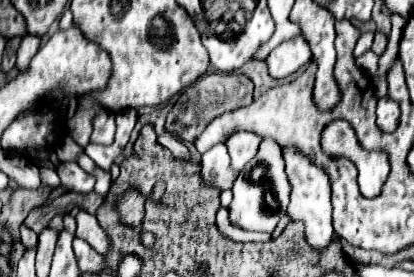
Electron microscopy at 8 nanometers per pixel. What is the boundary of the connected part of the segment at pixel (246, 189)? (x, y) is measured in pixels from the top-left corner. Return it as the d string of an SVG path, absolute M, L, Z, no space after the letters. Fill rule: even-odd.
M264 138L259 145L257 156L239 172L235 184L233 184L233 202L229 206L229 218L233 224L237 224L243 230L255 230L255 232L273 232L281 214L285 214L289 204L291 184L285 174L285 162L281 158L281 148L271 138ZM255 166L263 166L265 174L261 180L251 178L251 170Z

